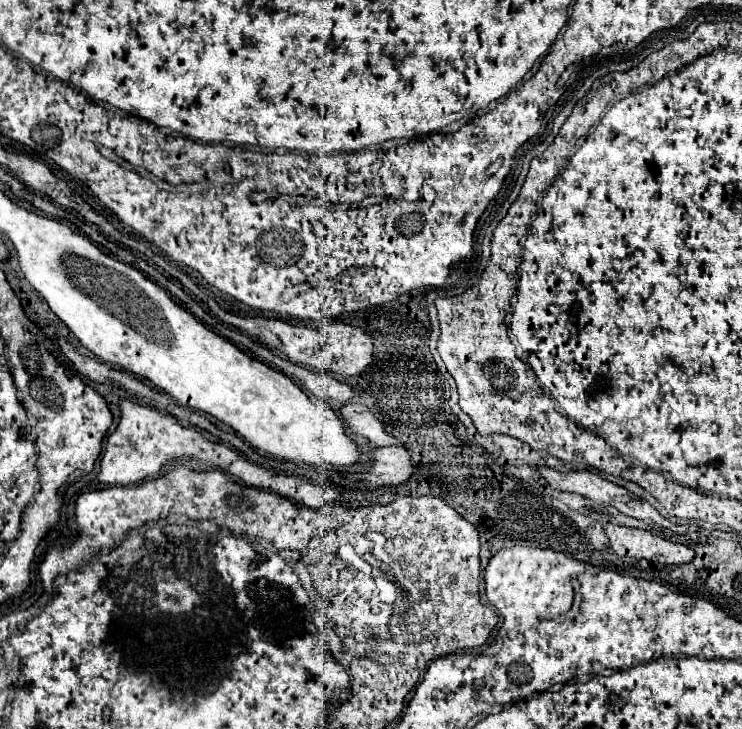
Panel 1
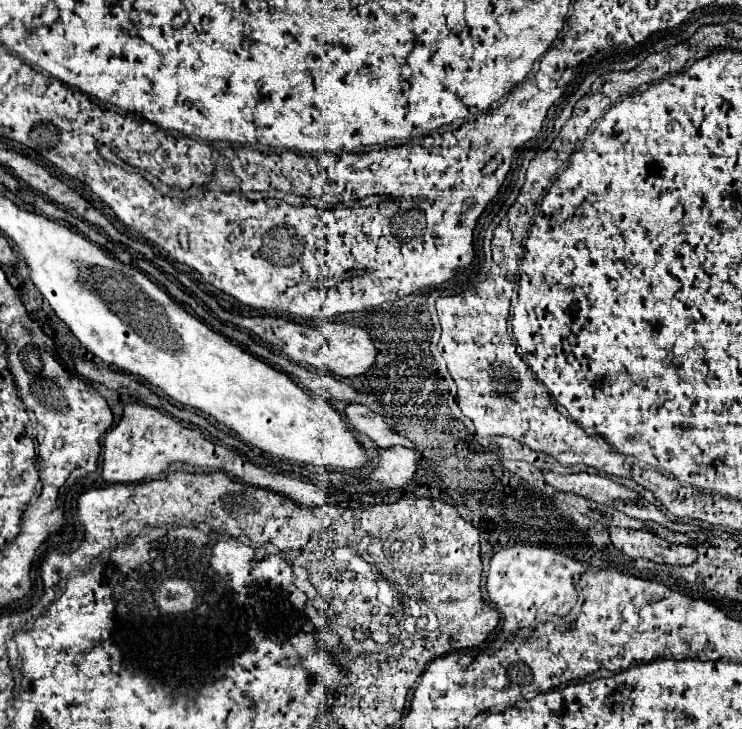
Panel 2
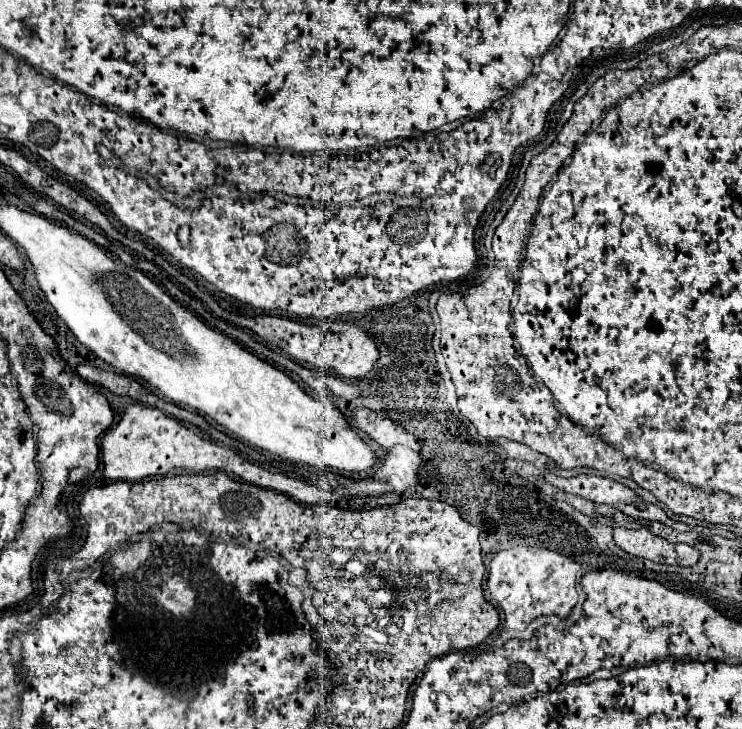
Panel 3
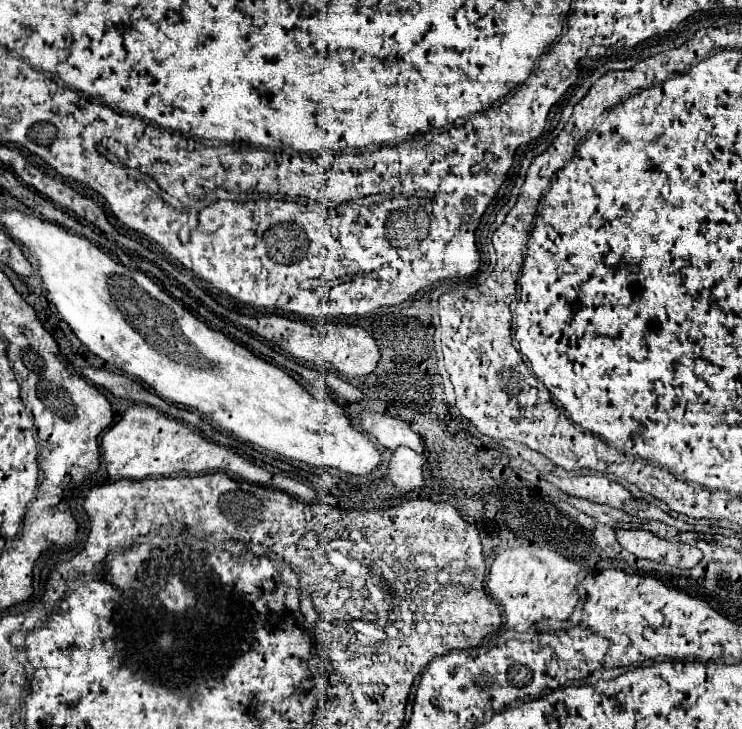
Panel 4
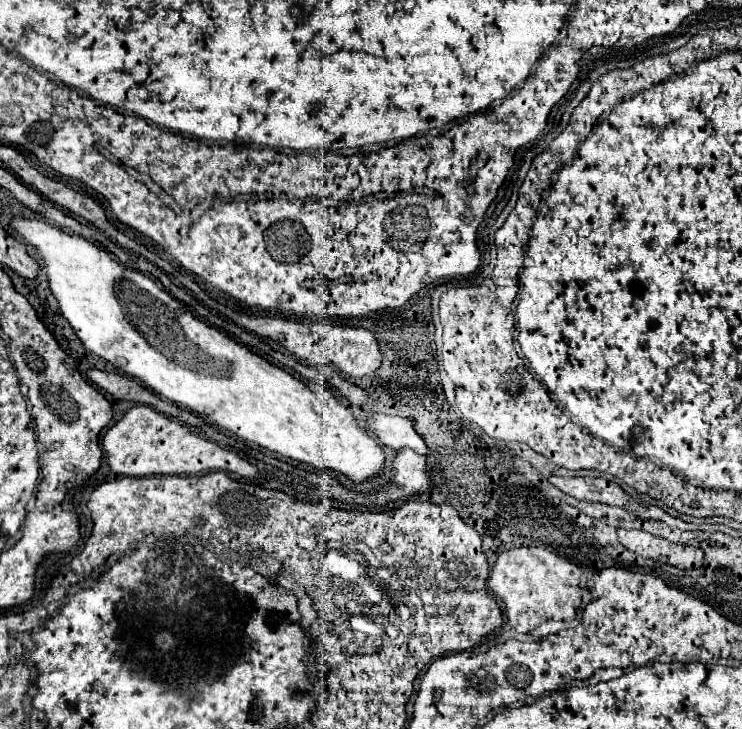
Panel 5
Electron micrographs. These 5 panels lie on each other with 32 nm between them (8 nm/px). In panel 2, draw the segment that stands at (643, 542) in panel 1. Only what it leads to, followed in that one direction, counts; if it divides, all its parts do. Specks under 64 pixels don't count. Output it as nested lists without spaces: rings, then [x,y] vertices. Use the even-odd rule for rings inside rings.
[[[608,526],[612,546],[630,558],[646,558],[662,564],[692,564],[696,560],[696,550],[684,544],[670,544],[650,530],[630,530]]]

